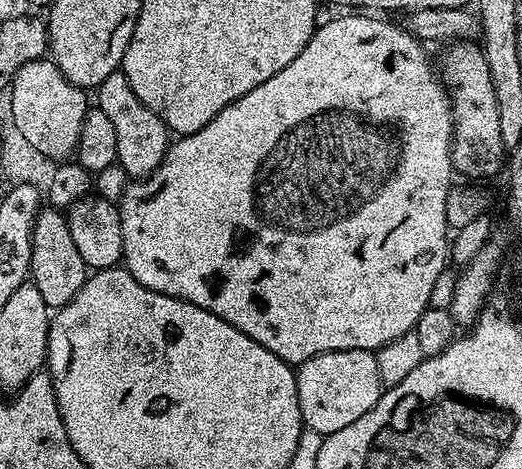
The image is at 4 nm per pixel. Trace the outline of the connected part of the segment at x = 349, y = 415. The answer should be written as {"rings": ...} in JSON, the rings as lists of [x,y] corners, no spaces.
{"rings":[[[335,350],[315,354],[315,358],[302,362],[296,374],[301,423],[306,429],[317,431],[322,438],[363,418],[363,414],[379,402],[383,391],[376,355],[367,350]]]}

